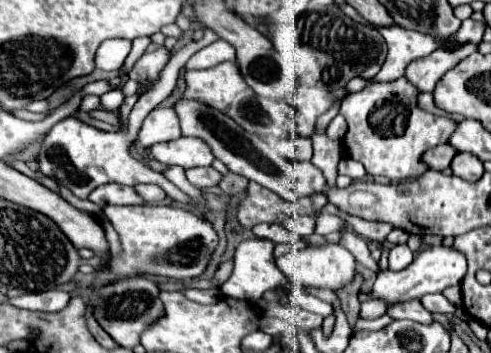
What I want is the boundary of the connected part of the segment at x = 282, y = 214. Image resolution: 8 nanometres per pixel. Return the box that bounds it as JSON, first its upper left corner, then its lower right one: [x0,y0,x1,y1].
[238,181,288,227]

